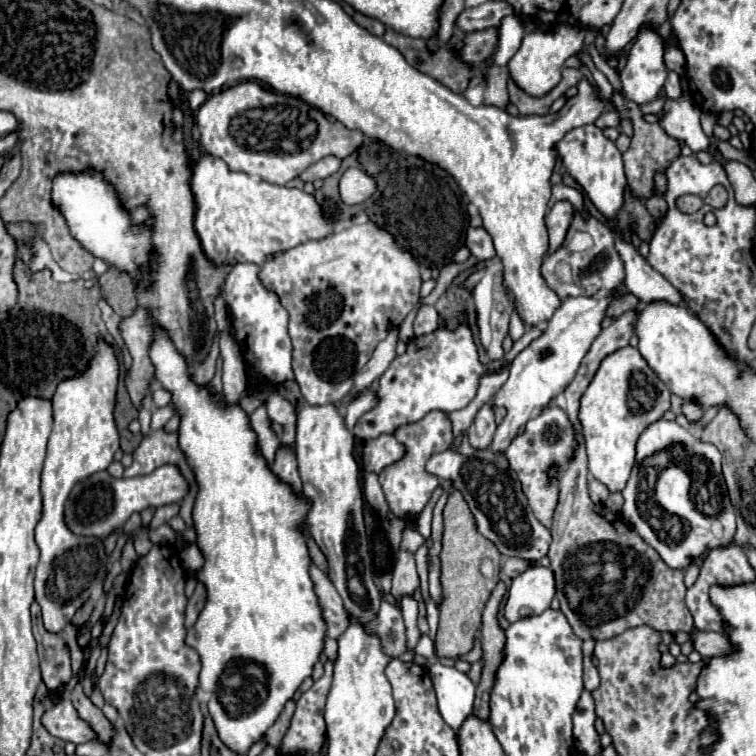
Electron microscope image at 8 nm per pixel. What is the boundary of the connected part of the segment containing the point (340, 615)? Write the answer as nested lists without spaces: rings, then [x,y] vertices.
[[[311,564],[309,574],[315,584],[315,594],[319,598],[319,606],[323,612],[323,622],[327,626],[329,638],[339,638],[339,634],[347,628],[347,612],[343,610],[341,596],[329,582],[329,578],[317,568],[317,564]]]

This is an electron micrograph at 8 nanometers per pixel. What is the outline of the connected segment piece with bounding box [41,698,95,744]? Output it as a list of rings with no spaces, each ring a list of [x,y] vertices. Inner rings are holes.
[[[63,698],[55,706],[51,706],[43,714],[41,722],[49,734],[53,734],[55,738],[61,738],[65,742],[81,744],[81,742],[89,742],[95,738],[95,732],[87,726],[87,722],[83,722],[79,718],[79,714],[71,706],[69,698]]]

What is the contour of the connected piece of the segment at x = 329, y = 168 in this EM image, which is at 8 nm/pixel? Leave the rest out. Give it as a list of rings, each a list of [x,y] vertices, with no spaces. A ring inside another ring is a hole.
[[[327,156],[327,158],[315,162],[313,166],[309,166],[307,170],[303,170],[301,180],[303,180],[303,182],[313,182],[313,180],[317,180],[317,178],[327,178],[327,176],[335,174],[335,172],[339,170],[339,166],[341,166],[341,160],[339,160],[339,158]]]

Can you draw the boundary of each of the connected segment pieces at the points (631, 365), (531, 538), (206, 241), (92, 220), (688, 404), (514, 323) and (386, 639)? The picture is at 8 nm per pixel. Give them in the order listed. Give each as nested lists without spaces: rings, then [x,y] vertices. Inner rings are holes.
[[[621,348],[609,354],[589,388],[581,398],[579,420],[583,424],[589,472],[603,482],[609,492],[621,492],[627,486],[633,462],[635,444],[641,432],[657,422],[669,410],[669,388],[649,370],[637,348]]]
[[[491,448],[477,450],[473,452],[473,456],[463,456],[459,452],[445,450],[427,460],[427,472],[437,478],[449,480],[453,484],[453,490],[461,490],[477,522],[479,534],[491,540],[503,556],[523,558],[533,564],[547,556],[551,544],[551,530],[545,528],[533,516],[533,510],[529,510],[517,474],[513,474],[503,454],[493,454]]]
[[[201,156],[191,168],[191,192],[197,204],[197,222],[195,232],[201,240],[201,248],[205,256],[215,264],[239,264],[239,262],[253,262],[261,264],[267,256],[293,248],[297,244],[325,238],[331,232],[331,222],[321,212],[321,206],[315,202],[311,194],[305,194],[297,188],[285,188],[271,182],[265,182],[261,176],[247,174],[247,172],[233,172],[221,158],[215,156]]]
[[[101,172],[59,174],[53,182],[53,204],[65,214],[71,234],[97,258],[107,260],[111,266],[125,270],[129,276],[149,270],[149,226],[131,226],[129,214],[121,208],[119,196],[111,184],[103,180]]]
[[[683,400],[683,406],[681,406],[685,418],[689,420],[689,424],[697,424],[701,418],[703,418],[703,406],[695,400]]]
[[[513,312],[513,316],[511,316],[511,326],[509,326],[509,336],[511,336],[511,340],[517,342],[517,340],[523,336],[523,332],[525,332],[525,326],[523,326],[521,318],[517,316],[517,312]]]
[[[381,602],[379,616],[369,624],[369,632],[379,634],[385,654],[397,658],[399,654],[405,652],[403,616],[401,616],[401,612],[393,604]]]

